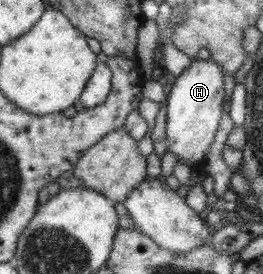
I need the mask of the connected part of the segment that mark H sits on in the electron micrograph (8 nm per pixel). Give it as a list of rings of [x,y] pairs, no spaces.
[[[194,58],[175,79],[166,99],[166,142],[168,152],[176,154],[188,168],[204,167],[205,154],[213,143],[216,131],[223,115],[223,103],[226,97],[223,72],[219,64],[211,58]]]

